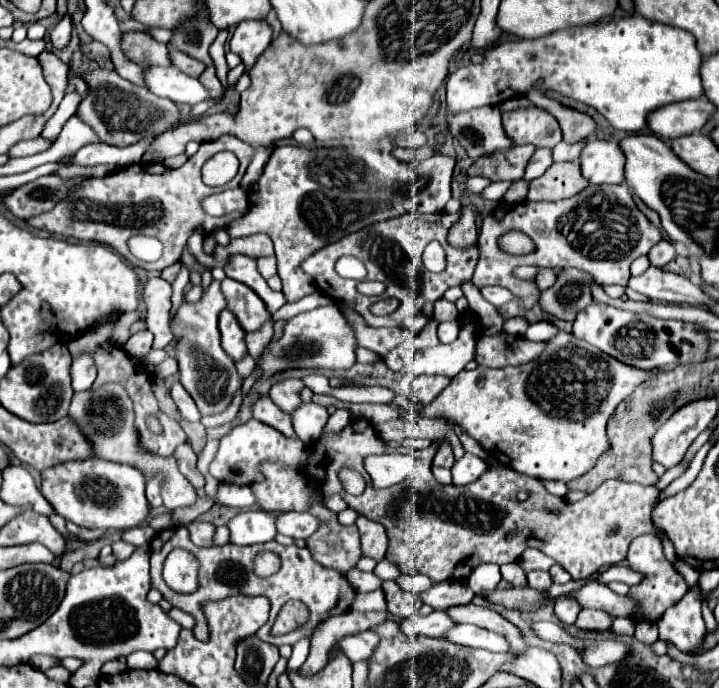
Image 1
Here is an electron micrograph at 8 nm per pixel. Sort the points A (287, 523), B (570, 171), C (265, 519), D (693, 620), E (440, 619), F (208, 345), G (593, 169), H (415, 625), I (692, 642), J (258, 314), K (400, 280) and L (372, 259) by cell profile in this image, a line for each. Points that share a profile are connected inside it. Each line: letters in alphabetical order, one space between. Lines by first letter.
A
B
C
D I
E H
F
G
J
K L

